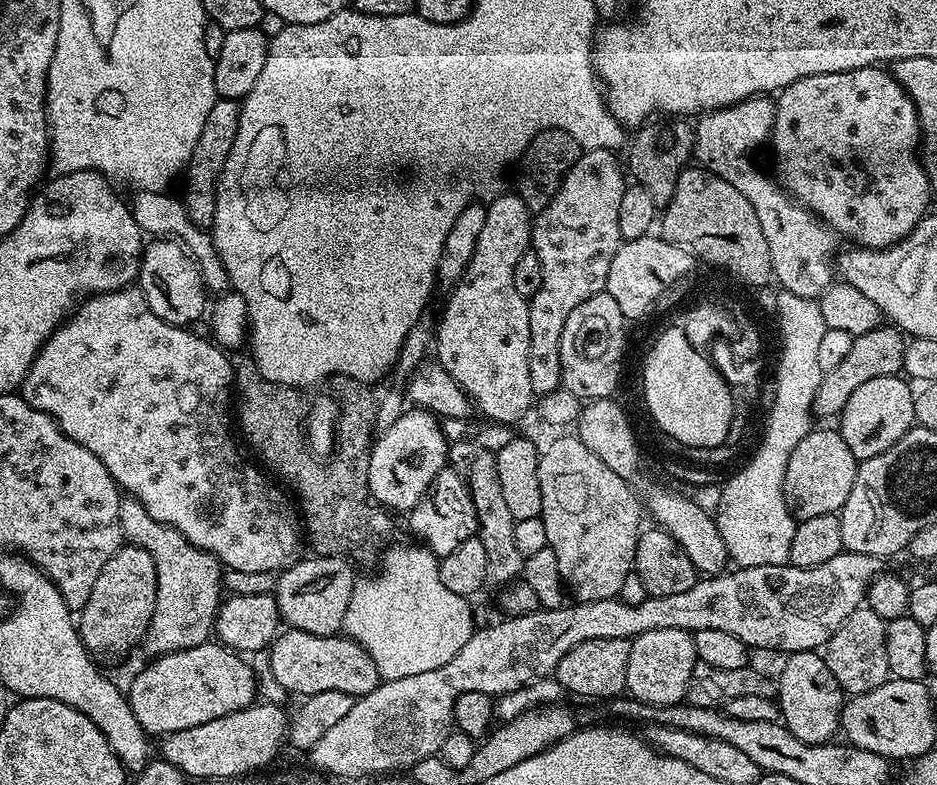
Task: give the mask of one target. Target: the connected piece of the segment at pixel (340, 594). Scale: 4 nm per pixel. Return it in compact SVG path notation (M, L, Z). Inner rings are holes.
M319 554L311 557L313 560L301 558L296 561L294 566L284 569L279 573L274 595L276 605L280 611L281 621L288 628L297 628L306 634L322 634L323 636L337 635L343 629L344 619L346 618L346 606L350 606L350 594L354 590L358 576L352 573L352 568L345 557L322 556Z

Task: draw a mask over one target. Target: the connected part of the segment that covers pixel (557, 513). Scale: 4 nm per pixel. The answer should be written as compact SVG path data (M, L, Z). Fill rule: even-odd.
M569 434L560 436L547 449L540 453L538 482L542 486L542 510L540 521L546 526L548 547L554 550L558 558L558 574L564 581L564 587L572 592L579 602L595 600L615 600L622 590L622 582L633 575L636 562L636 543L642 531L642 500L632 493L633 485L623 480L598 454L591 452L579 436Z

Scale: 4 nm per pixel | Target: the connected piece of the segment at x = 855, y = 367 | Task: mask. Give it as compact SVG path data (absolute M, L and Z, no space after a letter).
M881 326L861 336L852 337L852 345L846 353L846 359L840 365L834 366L834 370L821 375L818 394L812 403L813 413L817 417L839 417L846 402L850 402L850 394L854 394L854 390L858 390L858 386L863 386L874 378L901 375L904 366L905 343L905 337L895 326Z

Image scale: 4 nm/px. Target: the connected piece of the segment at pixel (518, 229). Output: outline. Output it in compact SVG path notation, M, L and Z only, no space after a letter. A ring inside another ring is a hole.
M501 194L491 201L486 207L486 223L482 225L482 234L478 234L478 246L474 246L474 254L470 257L470 262L466 266L466 270L462 274L460 281L451 289L452 292L448 296L448 301L444 304L444 313L439 313L438 323L436 326L434 356L440 361L442 366L446 366L446 370L450 370L450 374L455 380L464 387L469 398L471 398L475 411L481 417L487 418L489 421L496 421L502 424L515 425L516 420L520 420L528 412L528 407L533 407L534 397L532 387L530 386L530 310L528 309L528 300L522 294L518 294L518 289L514 287L514 266L518 263L518 258L522 258L522 254L529 251L532 243L532 222L534 216L529 212L526 202L522 202L522 198L515 194Z

